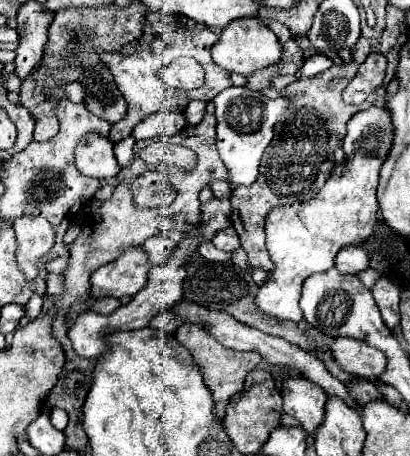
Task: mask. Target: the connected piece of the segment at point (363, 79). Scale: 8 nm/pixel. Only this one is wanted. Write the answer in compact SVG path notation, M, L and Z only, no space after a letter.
M371 53L359 67L355 79L343 92L343 101L351 105L361 105L379 85L381 85L387 66L387 59L381 53Z

